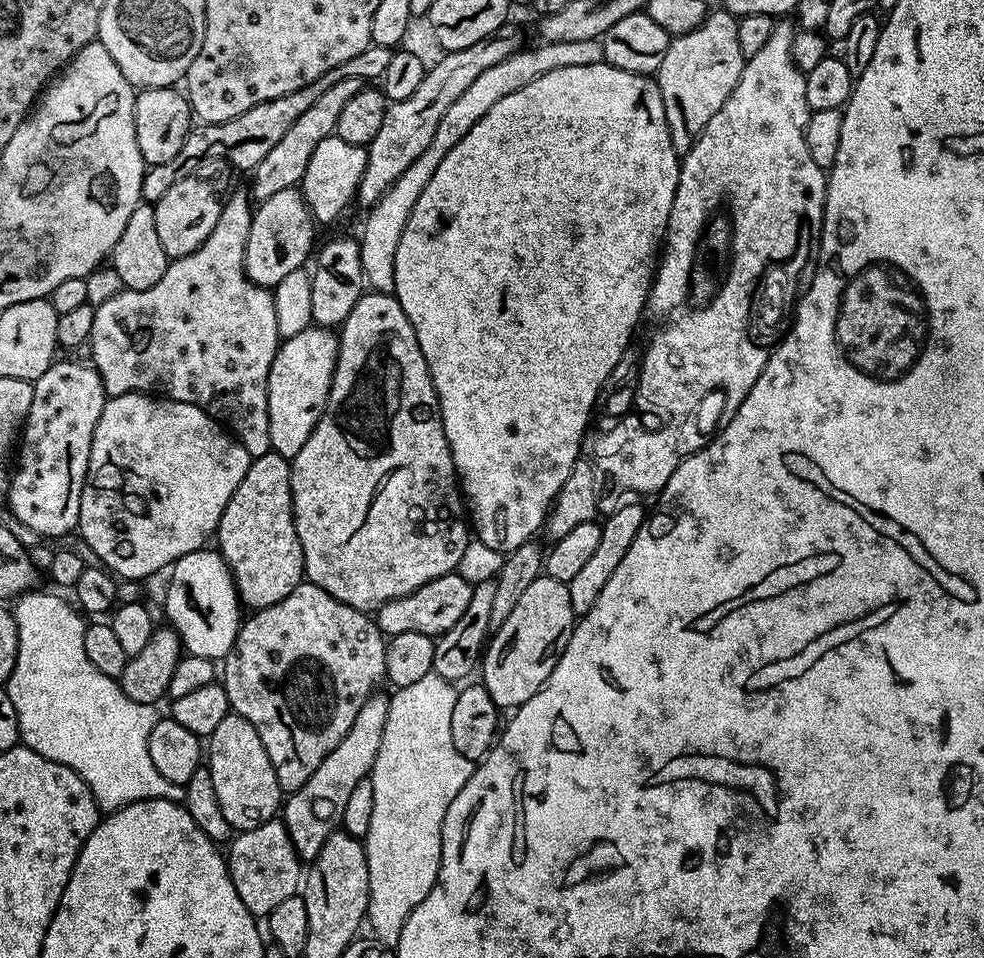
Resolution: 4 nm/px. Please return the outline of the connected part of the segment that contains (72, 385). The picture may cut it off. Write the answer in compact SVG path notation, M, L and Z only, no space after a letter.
M57 359L46 370L46 374L42 374L32 386L32 405L28 411L28 419L24 422L22 429L22 439L18 444L18 460L20 456L20 465L15 465L14 471L11 473L8 481L8 491L6 499L8 499L8 508L16 515L16 520L24 528L29 528L32 532L37 532L40 536L64 536L68 531L75 529L80 522L80 503L82 502L82 490L84 489L84 479L88 477L88 463L90 462L90 450L92 449L92 439L94 438L94 430L98 426L98 418L102 418L102 410L106 393L102 386L102 378L96 372L95 368L87 363L75 364L72 360Z

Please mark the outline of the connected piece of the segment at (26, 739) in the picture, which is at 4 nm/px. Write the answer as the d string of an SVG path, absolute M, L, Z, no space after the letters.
M36 591L19 597L12 610L18 626L19 650L6 691L18 714L23 743L62 766L70 766L86 782L101 813L111 814L143 800L183 801L184 785L162 778L154 770L154 762L150 762L148 716L92 716L96 712L96 692L92 692L92 672L88 668L94 668L94 664L86 655L85 619L80 618L81 613L70 602L69 605L54 594Z

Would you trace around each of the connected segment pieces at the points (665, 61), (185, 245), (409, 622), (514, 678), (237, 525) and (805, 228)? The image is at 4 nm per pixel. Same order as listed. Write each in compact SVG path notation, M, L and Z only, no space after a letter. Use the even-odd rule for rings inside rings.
M727 10L709 11L704 23L698 25L681 36L673 36L668 41L668 49L660 63L660 69L654 73L658 90L662 94L662 106L666 106L666 126L670 126L670 142L677 154L683 154L696 145L697 138L706 130L706 122L722 110L726 98L738 86L738 78L744 69L746 57L742 54L742 46L738 46L737 17Z
M223 162L197 167L186 178L174 182L174 186L170 186L170 190L166 190L166 194L155 201L154 218L158 222L158 238L162 242L162 250L166 250L172 260L194 254L194 250L198 250L198 246L202 246L202 242L210 238L210 230L218 226L218 218L229 191L228 172L230 173L229 165ZM208 166L209 168L204 168Z
M448 572L437 580L426 582L426 586L422 586L417 592L383 604L375 613L374 619L381 632L388 638L398 634L426 634L440 638L446 630L450 630L450 626L454 626L454 622L458 622L458 618L462 618L466 606L470 606L472 590L473 585L468 584L459 572Z
M543 574L530 582L506 622L491 633L482 653L482 683L497 709L515 710L538 694L546 678L550 678L562 650L566 650L577 619L578 613L570 606L567 584Z
M270 451L253 459L246 470L246 478L238 482L238 490L234 490L234 498L230 498L222 514L214 544L228 563L232 579L236 581L236 593L245 609L259 610L274 606L274 602L282 602L282 598L286 598L286 594L290 594L290 590L294 590L305 579L302 542L298 542L292 513L292 466L289 457Z
M800 216L792 252L788 252L788 256L776 256L776 260L768 260L768 264L760 268L756 280L752 280L752 292L748 292L748 312L744 312L744 337L748 344L752 344L752 348L756 348L756 352L764 352L764 357L768 360L777 344L788 335L796 315L798 297L810 280L809 272L816 258L823 225L823 216Z

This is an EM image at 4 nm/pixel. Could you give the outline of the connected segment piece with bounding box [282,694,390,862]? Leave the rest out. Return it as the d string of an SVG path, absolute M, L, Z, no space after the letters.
M380 695L368 697L362 710L358 710L358 718L354 718L354 726L346 730L346 738L342 738L342 742L338 742L338 746L330 750L326 758L322 758L322 766L310 774L308 781L283 801L282 819L301 861L311 862L316 859L326 838L330 838L330 834L341 827L350 794L354 794L354 790L369 779L378 758L378 746L382 746L382 730L386 730L390 707L390 701Z

